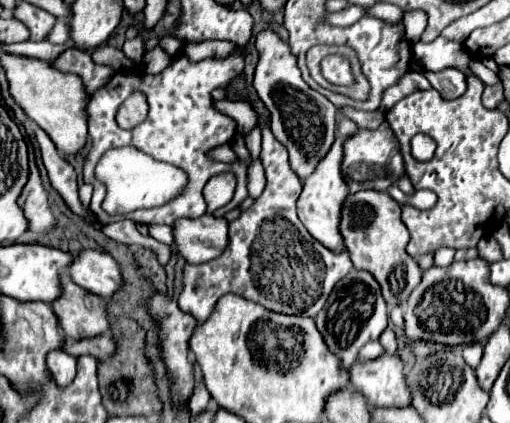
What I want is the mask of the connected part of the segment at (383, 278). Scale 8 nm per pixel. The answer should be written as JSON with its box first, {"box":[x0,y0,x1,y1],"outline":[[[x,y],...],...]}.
{"box":[340,190,422,308],"outline":[[[362,190],[350,194],[342,208],[340,232],[344,244],[350,252],[356,270],[368,270],[376,282],[380,282],[384,300],[390,308],[404,304],[412,290],[420,284],[422,270],[412,256],[406,254],[406,244],[410,240],[406,226],[400,220],[400,204],[380,190]]]}

